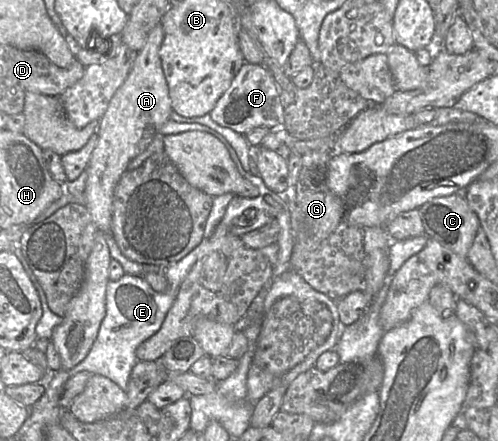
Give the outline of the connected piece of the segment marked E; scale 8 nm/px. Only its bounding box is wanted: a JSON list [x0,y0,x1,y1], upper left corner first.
[55,237,208,391]

